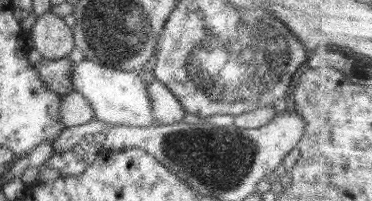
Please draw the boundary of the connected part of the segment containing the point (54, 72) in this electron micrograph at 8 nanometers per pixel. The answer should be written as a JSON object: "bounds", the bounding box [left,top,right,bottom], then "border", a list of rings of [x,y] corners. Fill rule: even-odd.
{"bounds":[33,58,74,95],"border":[[[42,58],[41,61],[33,63],[33,68],[41,81],[57,95],[65,95],[74,91],[71,75],[73,75],[73,62],[69,58],[52,60]]]}

